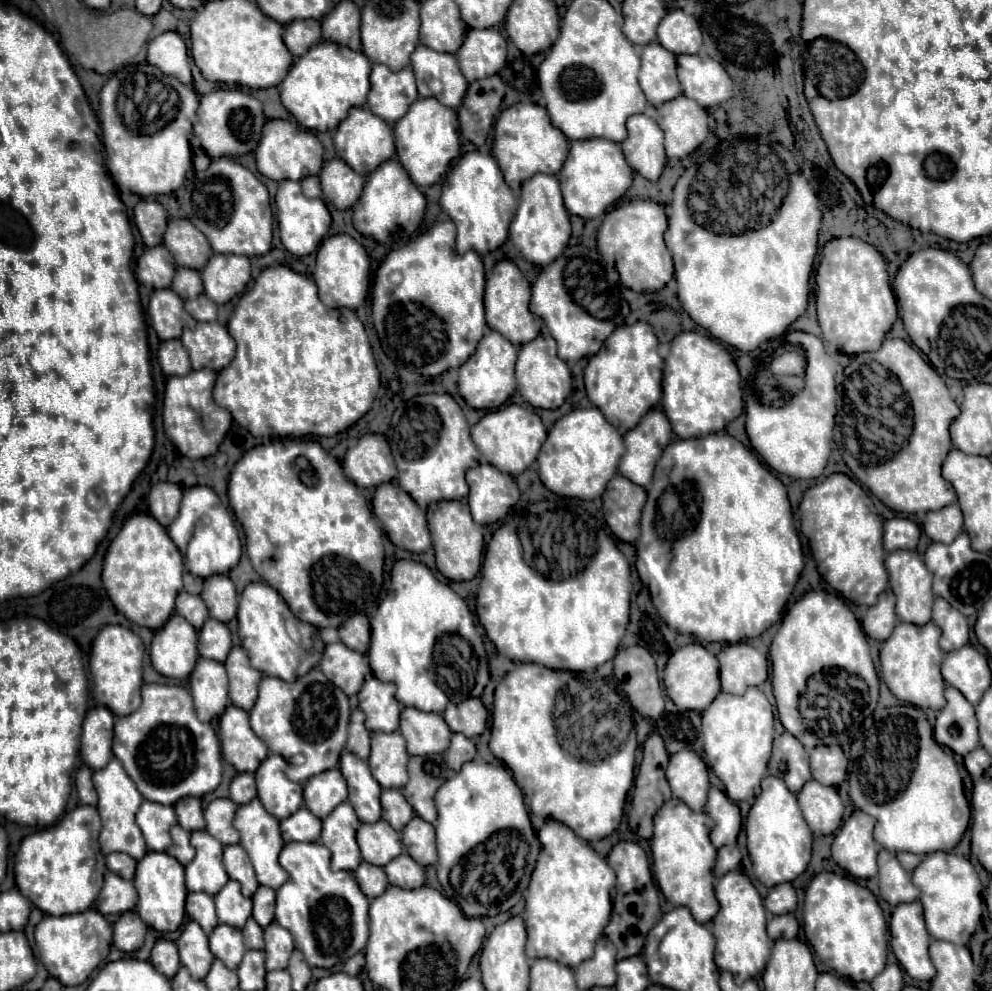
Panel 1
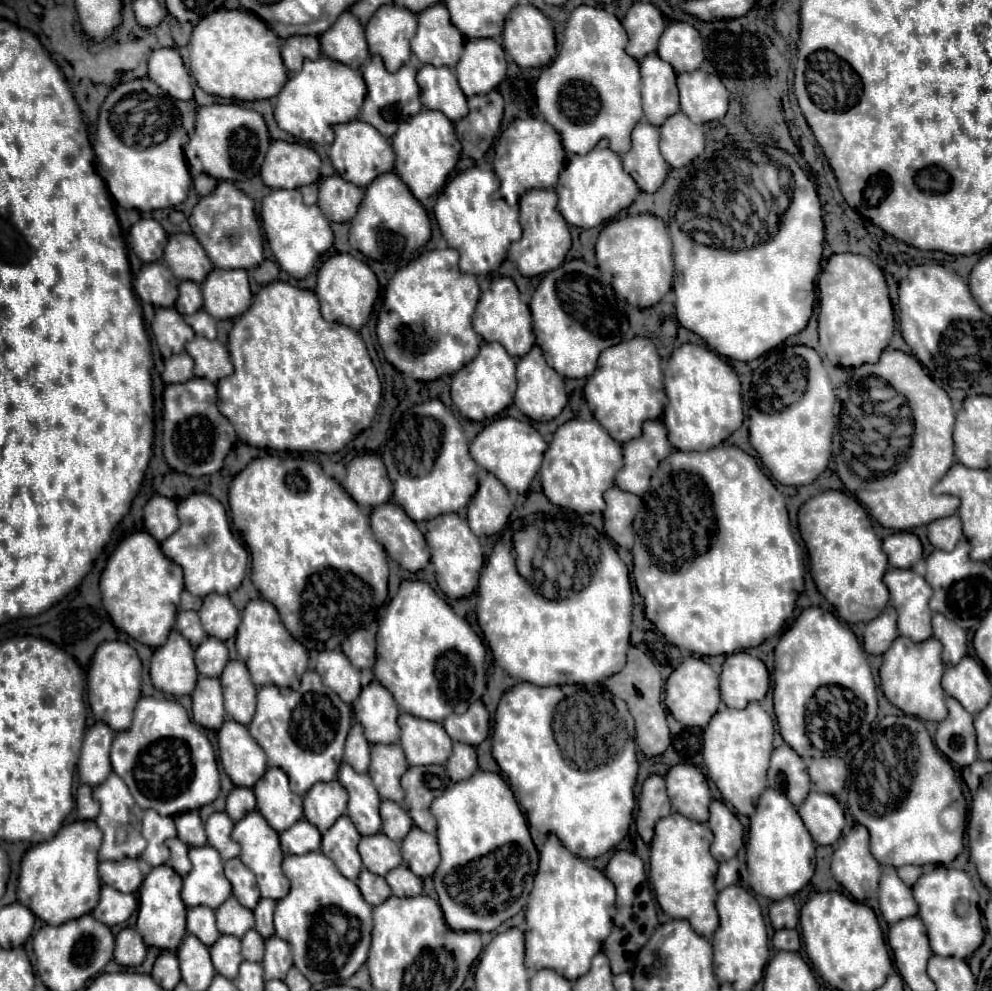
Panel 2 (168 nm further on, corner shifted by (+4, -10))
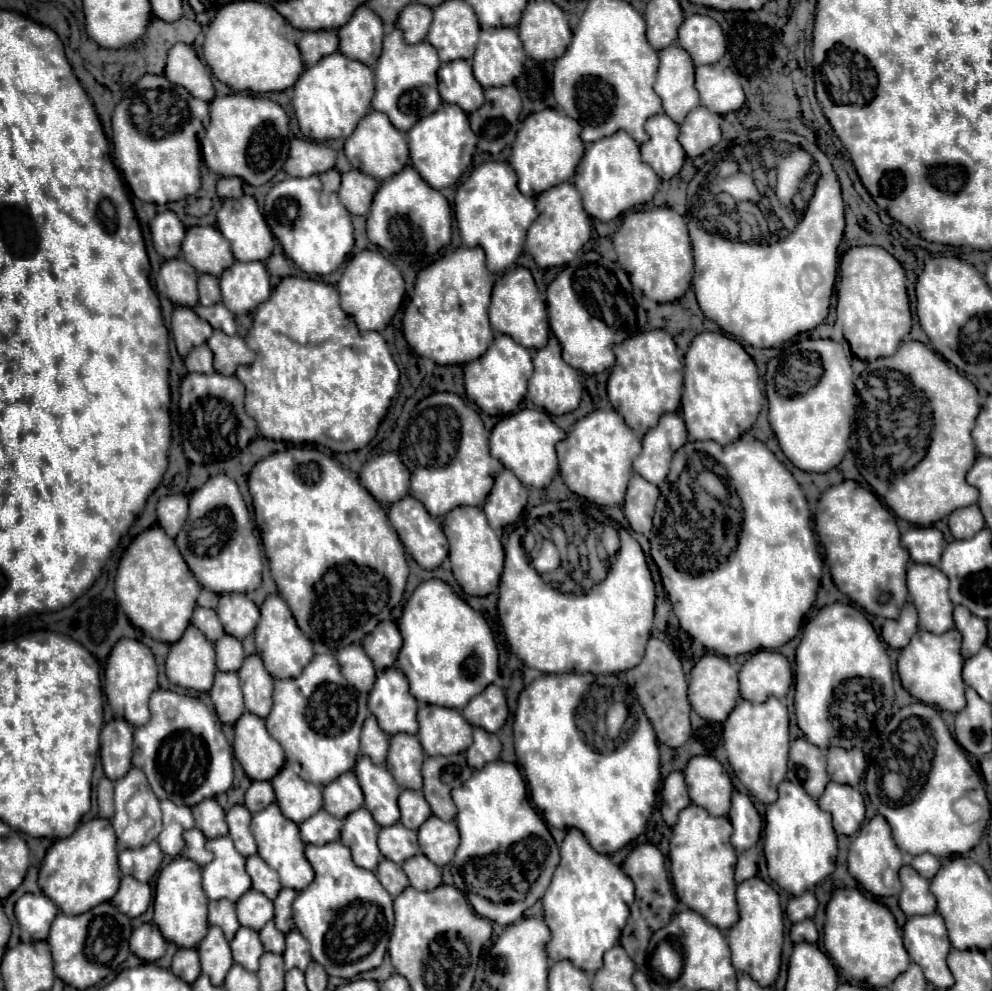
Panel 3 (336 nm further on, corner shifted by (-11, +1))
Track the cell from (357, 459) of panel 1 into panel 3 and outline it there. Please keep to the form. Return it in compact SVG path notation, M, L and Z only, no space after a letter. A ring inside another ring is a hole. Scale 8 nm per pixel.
M384 452L362 466L360 482L380 504L392 504L408 494L410 472L396 452Z

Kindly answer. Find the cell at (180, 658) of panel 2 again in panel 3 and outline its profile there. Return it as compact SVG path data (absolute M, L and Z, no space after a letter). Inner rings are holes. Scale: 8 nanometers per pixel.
M190 624L184 636L170 646L166 658L168 680L180 688L208 692L214 682L214 672L214 644Z

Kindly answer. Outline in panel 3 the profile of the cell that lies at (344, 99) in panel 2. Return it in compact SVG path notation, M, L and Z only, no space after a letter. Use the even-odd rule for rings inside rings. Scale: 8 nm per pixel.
M334 52L332 56L324 56L312 68L306 68L300 74L300 80L294 84L292 106L304 136L312 140L326 138L348 138L360 118L370 110L370 100L374 92L374 74L366 64L344 56L342 52Z

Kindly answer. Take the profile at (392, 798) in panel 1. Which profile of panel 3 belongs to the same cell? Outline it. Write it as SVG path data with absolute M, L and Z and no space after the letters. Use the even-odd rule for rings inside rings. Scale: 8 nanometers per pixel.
M402 790L400 792L400 798L398 798L398 806L400 806L400 812L402 812L402 818L400 822L406 826L406 828L412 828L412 830L418 830L420 824L432 816L430 808L428 808L428 802L424 800L422 792L412 792L412 790Z

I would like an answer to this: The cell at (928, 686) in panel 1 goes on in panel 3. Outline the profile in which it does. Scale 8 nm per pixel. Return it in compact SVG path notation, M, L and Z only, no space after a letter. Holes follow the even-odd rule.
M956 628L944 634L918 630L916 636L912 636L908 648L902 648L898 656L898 674L900 674L902 686L924 704L932 704L948 712L960 712L966 704L964 700L966 684L960 676L962 662L964 662L960 654L960 642L962 642L962 636Z

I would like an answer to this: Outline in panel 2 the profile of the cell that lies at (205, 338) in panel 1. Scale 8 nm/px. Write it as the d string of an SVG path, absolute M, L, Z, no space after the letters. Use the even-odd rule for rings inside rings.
M195 337L185 345L185 351L195 361L195 375L217 383L219 379L233 373L233 363L229 351L219 341L209 341L205 337Z

